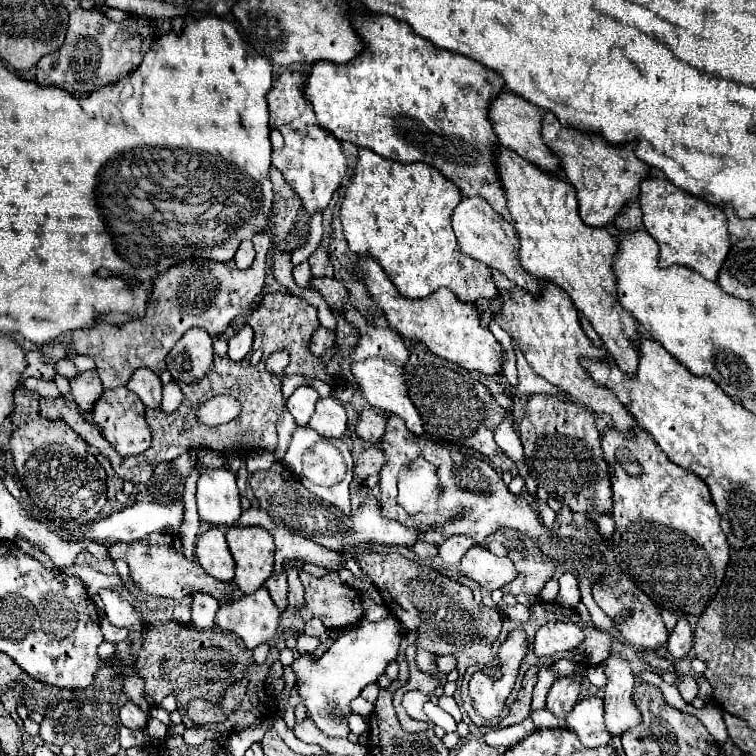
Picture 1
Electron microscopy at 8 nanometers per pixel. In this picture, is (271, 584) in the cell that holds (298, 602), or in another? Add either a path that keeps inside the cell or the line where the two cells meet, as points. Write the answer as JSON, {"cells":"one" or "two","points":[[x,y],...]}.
{"cells":"two","points":[[284,569],[286,570],[289,585],[289,593],[287,598],[289,606]]}

